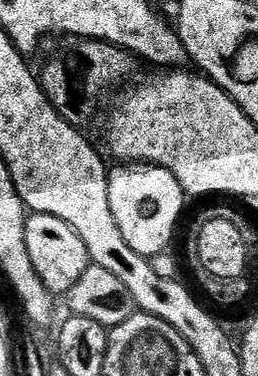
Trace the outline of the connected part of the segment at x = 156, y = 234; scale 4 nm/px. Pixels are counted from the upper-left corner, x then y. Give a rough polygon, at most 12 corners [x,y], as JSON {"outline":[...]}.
{"outline":[[123,163],[107,178],[125,243],[168,252],[185,202],[160,165]]}

